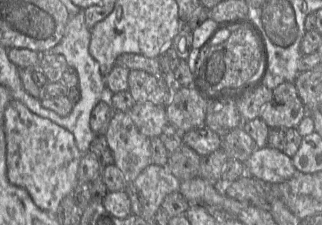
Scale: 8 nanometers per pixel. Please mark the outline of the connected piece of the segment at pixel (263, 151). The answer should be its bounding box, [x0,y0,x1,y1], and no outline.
[244,146,299,184]

